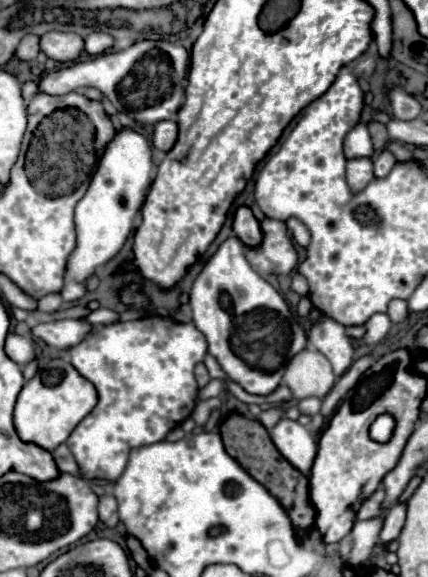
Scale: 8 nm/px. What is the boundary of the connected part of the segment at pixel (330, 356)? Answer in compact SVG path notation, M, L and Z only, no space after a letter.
M324 317L320 323L310 329L310 345L318 349L332 363L336 377L344 375L354 361L354 349L350 339L344 333L344 325L338 325L334 319Z

